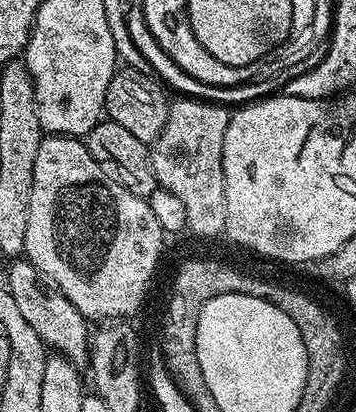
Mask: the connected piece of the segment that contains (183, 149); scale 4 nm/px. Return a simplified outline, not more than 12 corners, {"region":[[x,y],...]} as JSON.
{"region":[[174,98],[149,156],[201,239],[226,234],[231,111]]}

